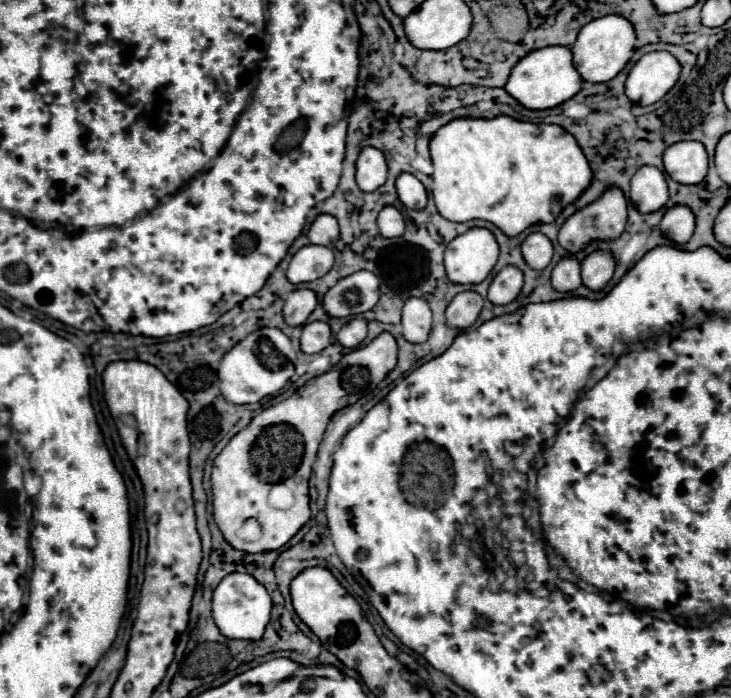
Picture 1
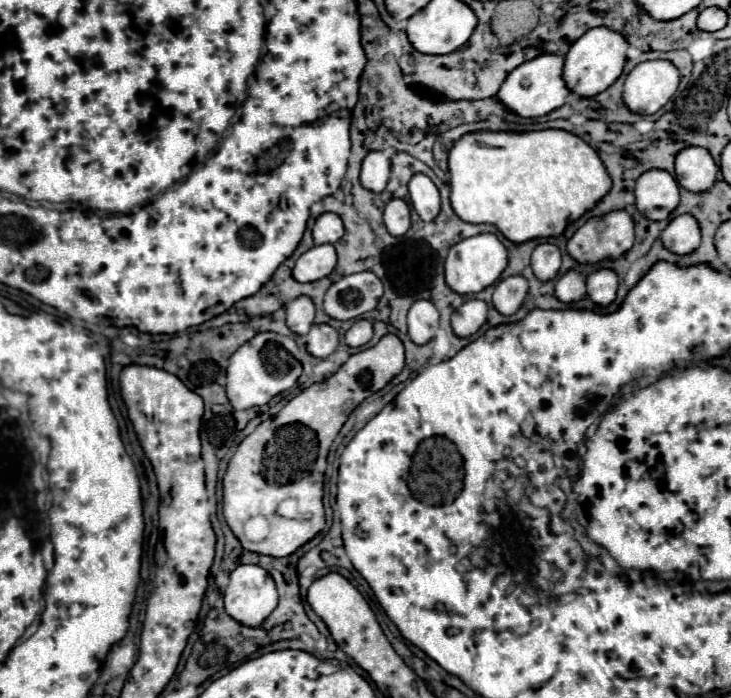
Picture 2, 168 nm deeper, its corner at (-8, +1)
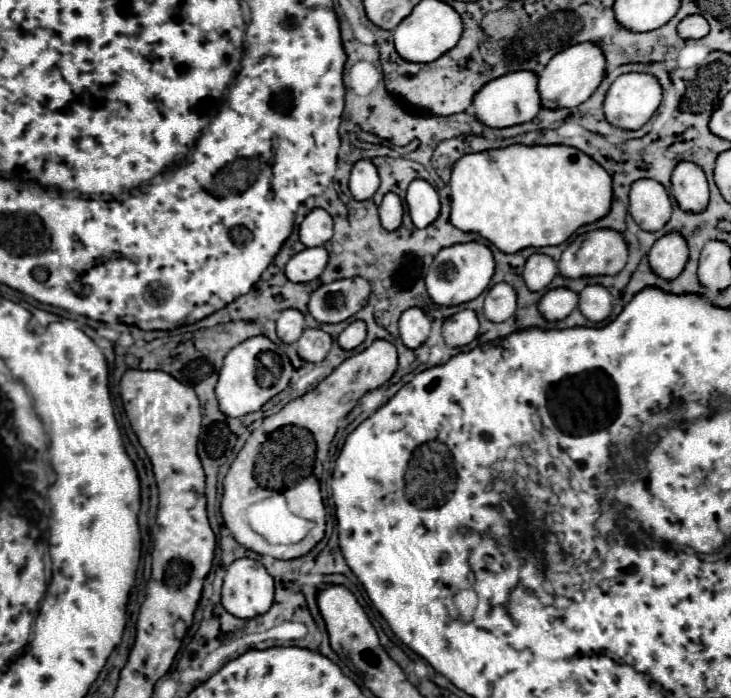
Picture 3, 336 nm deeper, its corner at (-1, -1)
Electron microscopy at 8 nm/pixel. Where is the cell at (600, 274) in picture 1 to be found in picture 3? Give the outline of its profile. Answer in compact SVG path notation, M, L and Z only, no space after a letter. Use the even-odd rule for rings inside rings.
M602 284L586 286L580 292L580 304L578 304L578 308L582 310L582 314L588 320L602 322L612 312L612 296L610 296L610 292Z

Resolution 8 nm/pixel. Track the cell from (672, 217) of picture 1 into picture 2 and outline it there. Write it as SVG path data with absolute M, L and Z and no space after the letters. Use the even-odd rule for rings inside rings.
M689 214L673 218L669 222L669 226L661 232L661 242L667 250L671 250L673 254L679 254L679 256L695 252L701 242L697 220Z

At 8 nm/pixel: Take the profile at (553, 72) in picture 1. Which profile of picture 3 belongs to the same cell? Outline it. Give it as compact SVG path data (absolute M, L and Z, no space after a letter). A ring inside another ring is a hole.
M510 72L490 84L482 86L478 96L474 96L476 116L490 128L504 128L530 122L542 108L542 98L538 94L538 74L536 72Z

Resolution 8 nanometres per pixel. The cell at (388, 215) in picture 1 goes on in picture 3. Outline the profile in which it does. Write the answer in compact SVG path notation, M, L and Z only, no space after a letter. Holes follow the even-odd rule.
M388 192L380 204L380 222L386 230L396 230L402 224L402 216L404 216L404 206L402 200L394 194Z

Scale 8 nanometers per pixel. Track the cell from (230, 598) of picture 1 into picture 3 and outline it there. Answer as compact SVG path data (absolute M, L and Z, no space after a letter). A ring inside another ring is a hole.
M250 558L230 564L222 586L222 606L236 618L266 614L274 600L274 578L266 568Z

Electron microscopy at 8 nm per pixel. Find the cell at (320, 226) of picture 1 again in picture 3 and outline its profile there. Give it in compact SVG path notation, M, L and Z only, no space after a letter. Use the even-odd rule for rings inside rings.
M316 208L300 224L300 242L308 248L324 246L332 238L332 228L332 216L326 210Z

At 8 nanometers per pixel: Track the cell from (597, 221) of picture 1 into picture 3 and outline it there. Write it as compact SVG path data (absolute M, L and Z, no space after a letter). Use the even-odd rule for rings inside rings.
M610 228L592 230L582 242L572 242L562 252L558 272L566 278L618 274L628 260L624 234Z

